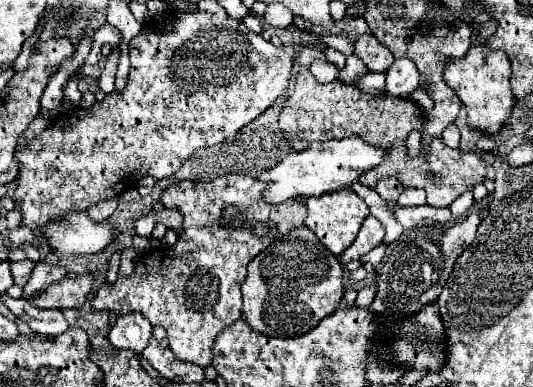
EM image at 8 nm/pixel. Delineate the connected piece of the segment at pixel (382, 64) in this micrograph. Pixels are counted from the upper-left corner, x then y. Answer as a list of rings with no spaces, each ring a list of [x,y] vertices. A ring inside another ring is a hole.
[[[361,35],[355,41],[355,55],[363,59],[369,71],[377,71],[377,73],[387,71],[393,63],[391,51],[387,51],[387,47],[383,47],[373,35]]]

